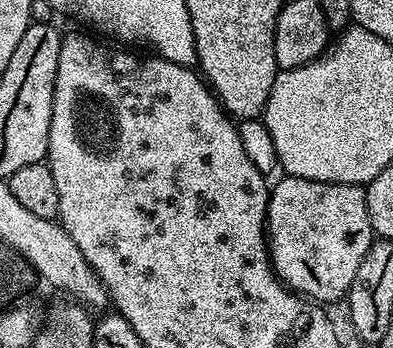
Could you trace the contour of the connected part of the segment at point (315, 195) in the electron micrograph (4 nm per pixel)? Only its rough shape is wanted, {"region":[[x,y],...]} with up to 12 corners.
{"region":[[286,175],[266,201],[270,262],[319,304],[374,242],[357,183]]}

